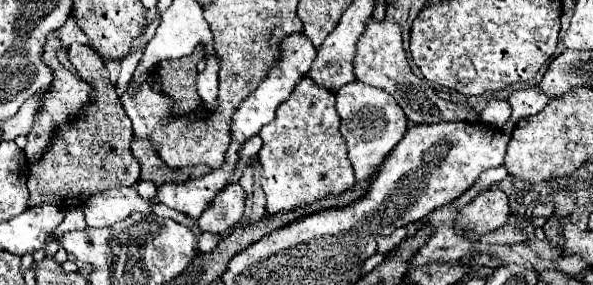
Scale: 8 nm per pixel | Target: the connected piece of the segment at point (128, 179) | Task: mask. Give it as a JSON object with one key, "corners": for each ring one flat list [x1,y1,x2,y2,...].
{"corners":[[73,44,67,48,67,58,69,62,75,66,77,74,93,88,93,100,91,106,87,110,81,112,79,118,57,126,55,136,51,138,51,146,49,150,45,150,45,154,29,164,29,178,27,178,27,188,29,188,29,206,37,206,41,202,49,202,55,206,83,206,83,202,87,202,87,196,93,196,97,192,115,188,115,186,133,186,139,180,139,162,135,160,135,156,129,150,129,144,133,140,133,128,131,128,131,120,127,118,121,100,115,92,115,86,109,82,109,74,107,68,101,60,101,56,83,44]]}

